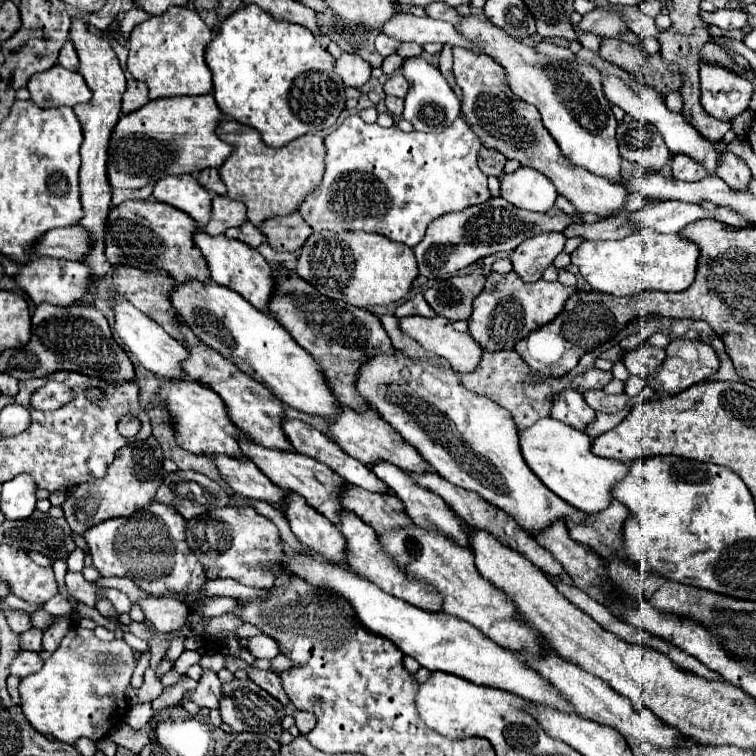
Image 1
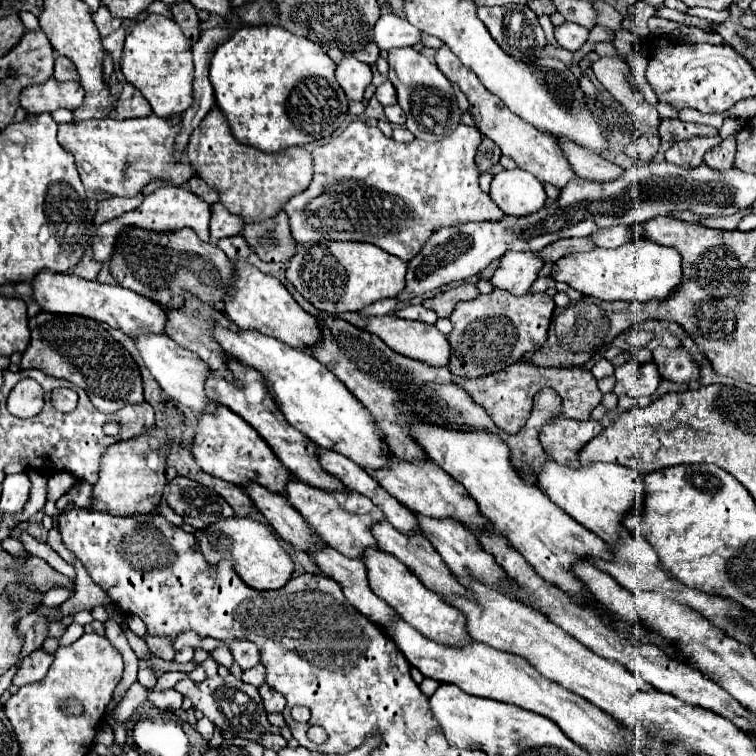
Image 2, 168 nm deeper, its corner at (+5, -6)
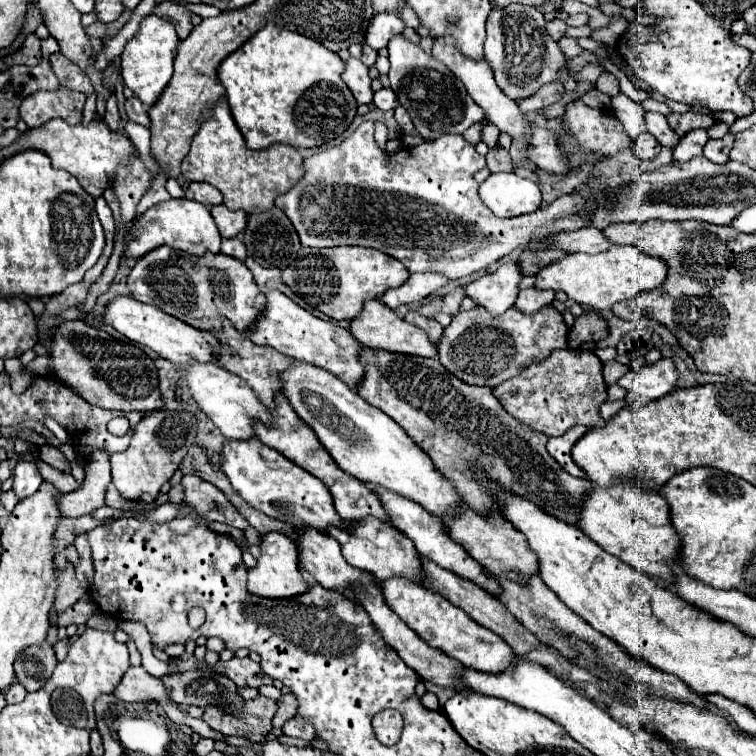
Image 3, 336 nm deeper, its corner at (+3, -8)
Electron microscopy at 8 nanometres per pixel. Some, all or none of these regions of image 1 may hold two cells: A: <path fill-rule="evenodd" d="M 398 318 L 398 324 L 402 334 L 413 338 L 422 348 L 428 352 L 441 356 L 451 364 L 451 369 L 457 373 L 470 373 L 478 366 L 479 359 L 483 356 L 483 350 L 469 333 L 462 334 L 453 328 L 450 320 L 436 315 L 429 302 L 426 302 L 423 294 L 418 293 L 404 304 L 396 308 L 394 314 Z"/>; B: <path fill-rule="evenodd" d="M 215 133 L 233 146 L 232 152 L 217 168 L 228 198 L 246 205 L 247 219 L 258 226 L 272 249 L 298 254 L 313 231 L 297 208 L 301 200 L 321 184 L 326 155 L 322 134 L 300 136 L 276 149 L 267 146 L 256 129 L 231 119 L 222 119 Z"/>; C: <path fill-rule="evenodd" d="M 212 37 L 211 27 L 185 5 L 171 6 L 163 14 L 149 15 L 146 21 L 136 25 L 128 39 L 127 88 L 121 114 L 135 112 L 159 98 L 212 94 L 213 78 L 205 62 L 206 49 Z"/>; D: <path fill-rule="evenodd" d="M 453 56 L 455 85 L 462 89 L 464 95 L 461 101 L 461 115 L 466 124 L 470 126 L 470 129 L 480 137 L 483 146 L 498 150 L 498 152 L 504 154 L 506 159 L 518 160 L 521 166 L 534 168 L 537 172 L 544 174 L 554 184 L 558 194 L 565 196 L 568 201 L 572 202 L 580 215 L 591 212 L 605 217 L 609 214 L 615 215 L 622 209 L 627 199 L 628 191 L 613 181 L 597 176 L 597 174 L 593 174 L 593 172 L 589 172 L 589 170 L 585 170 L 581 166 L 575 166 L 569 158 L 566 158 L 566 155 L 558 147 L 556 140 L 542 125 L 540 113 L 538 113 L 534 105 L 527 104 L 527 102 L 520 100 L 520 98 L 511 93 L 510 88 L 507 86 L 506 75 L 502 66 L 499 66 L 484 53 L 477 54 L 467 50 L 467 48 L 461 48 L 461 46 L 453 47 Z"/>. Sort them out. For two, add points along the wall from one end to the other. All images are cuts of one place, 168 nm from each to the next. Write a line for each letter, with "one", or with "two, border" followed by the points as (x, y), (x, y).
A: two, border (436, 315), (406, 315), (398, 318)
B: two, border (296, 211), (291, 211), (285, 215), (267, 217), (257, 225)
C: two, border (127, 74), (141, 80), (147, 86), (150, 101)
D: one

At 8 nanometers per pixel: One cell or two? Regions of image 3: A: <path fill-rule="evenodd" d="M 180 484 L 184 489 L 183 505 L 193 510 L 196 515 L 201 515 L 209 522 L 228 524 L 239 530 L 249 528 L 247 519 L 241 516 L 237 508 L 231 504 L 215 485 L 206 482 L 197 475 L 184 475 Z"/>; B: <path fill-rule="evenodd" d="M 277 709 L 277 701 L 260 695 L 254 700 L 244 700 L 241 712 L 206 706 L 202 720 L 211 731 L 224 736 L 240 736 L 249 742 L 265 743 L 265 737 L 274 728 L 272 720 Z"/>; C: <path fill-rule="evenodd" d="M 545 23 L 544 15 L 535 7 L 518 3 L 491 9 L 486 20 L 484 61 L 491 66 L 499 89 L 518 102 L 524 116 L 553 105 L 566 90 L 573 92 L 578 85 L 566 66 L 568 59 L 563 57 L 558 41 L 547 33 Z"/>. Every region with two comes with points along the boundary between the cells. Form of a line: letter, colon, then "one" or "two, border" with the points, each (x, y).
A: one
B: one
C: two, border (565, 90), (558, 81), (553, 81), (545, 83), (532, 95), (517, 101)

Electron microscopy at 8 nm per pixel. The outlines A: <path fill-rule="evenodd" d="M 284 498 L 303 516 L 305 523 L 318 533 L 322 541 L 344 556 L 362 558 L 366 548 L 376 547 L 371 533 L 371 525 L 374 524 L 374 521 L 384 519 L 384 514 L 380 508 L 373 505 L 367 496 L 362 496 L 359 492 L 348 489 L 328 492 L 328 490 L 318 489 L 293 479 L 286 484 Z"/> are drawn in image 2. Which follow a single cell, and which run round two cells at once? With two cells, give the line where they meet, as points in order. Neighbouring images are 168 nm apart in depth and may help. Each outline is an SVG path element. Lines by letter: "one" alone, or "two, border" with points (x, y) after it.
A: one

